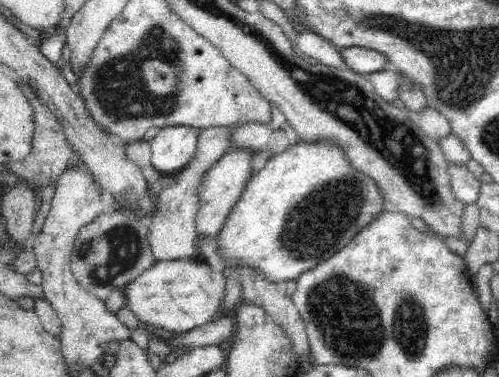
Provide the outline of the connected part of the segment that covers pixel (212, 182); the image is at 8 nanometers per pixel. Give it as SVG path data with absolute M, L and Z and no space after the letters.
M235 149L231 153L225 154L217 163L212 164L210 168L202 175L198 191L198 212L195 216L196 233L205 237L217 235L220 228L223 227L224 219L227 219L228 212L237 203L243 188L247 185L251 174L251 149Z

